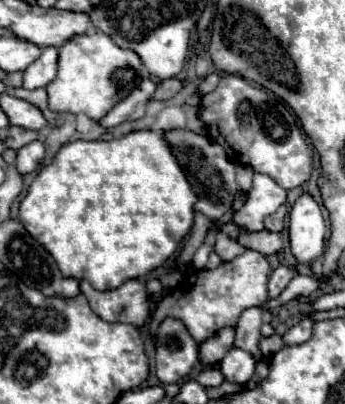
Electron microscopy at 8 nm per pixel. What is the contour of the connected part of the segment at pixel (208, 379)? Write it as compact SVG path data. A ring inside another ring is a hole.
M205 367L199 375L197 375L197 381L203 385L203 387L215 387L215 385L221 385L223 383L223 373L215 367Z

